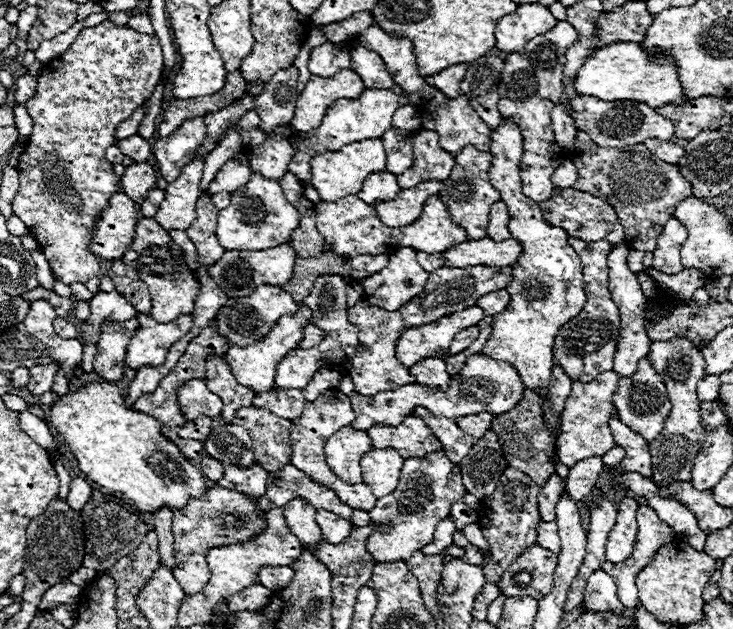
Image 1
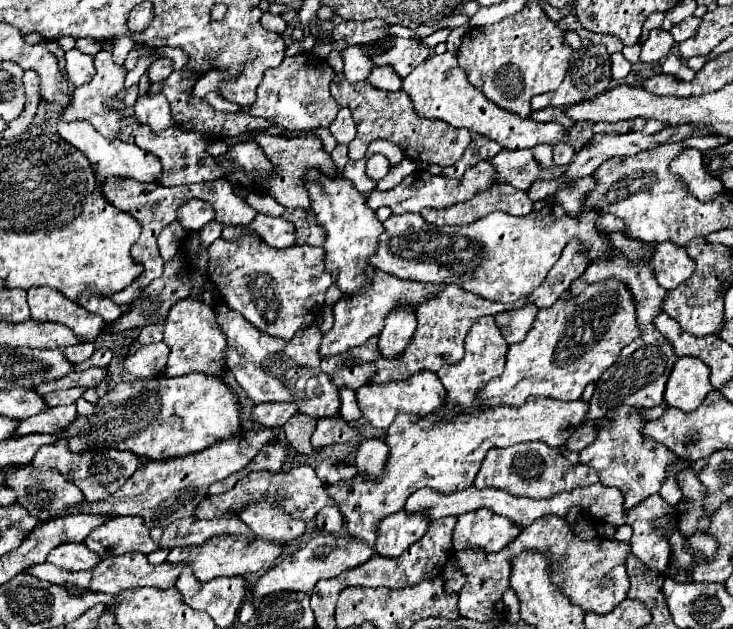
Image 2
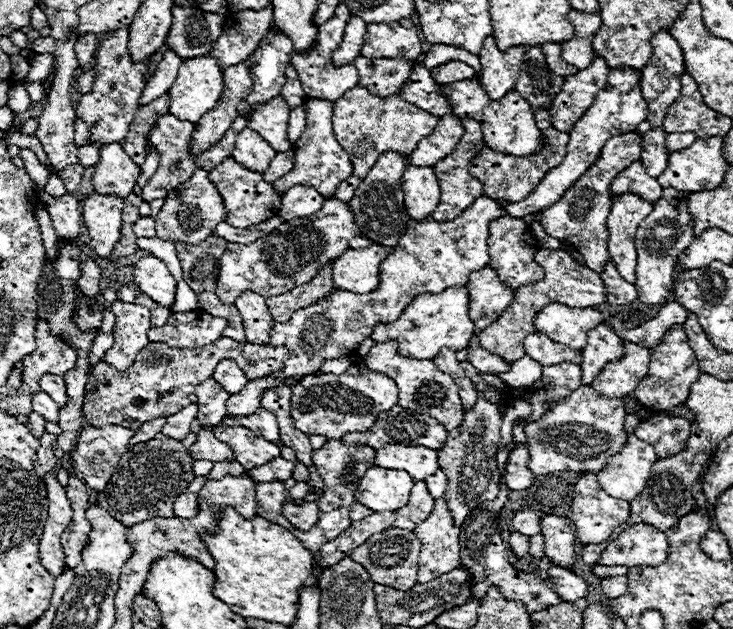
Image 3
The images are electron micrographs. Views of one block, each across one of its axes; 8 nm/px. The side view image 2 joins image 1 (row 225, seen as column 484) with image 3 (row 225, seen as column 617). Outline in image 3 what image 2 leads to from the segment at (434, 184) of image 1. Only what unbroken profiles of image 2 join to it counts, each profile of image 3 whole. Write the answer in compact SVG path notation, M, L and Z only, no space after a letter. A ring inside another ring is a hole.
M326 198L314 216L282 222L274 232L254 244L228 244L220 258L216 294L224 304L234 304L238 294L246 290L258 292L264 298L286 294L290 288L312 280L324 264L342 256L350 248L348 242L360 234L362 230L354 222L350 206L338 198Z

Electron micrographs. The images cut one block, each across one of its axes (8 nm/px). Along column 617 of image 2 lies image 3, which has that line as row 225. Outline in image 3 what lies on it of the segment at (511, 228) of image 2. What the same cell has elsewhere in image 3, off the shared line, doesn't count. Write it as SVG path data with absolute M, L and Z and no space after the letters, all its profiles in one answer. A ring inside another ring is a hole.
M226 158L226 160L222 160L222 164L218 164L214 170L210 170L210 182L216 184L218 192L222 194L224 208L228 210L226 222L230 222L234 228L248 228L252 224L260 224L264 220L278 216L280 196L278 196L278 192L274 192L272 184L264 182L260 172L252 172L252 170L244 168L242 164L238 164L236 160Z

